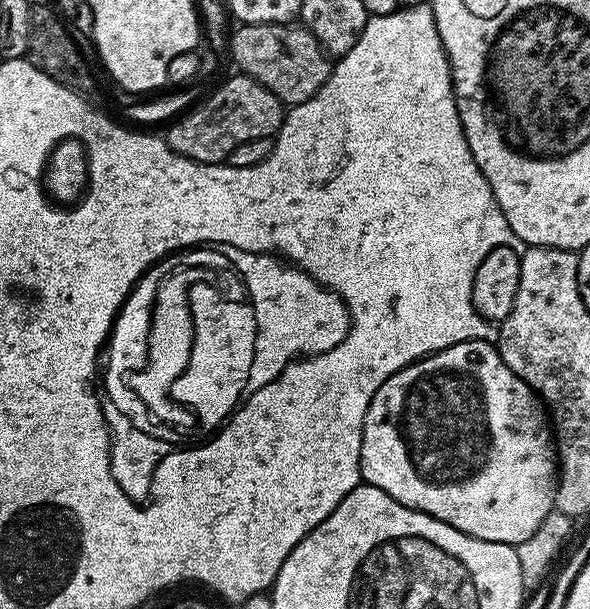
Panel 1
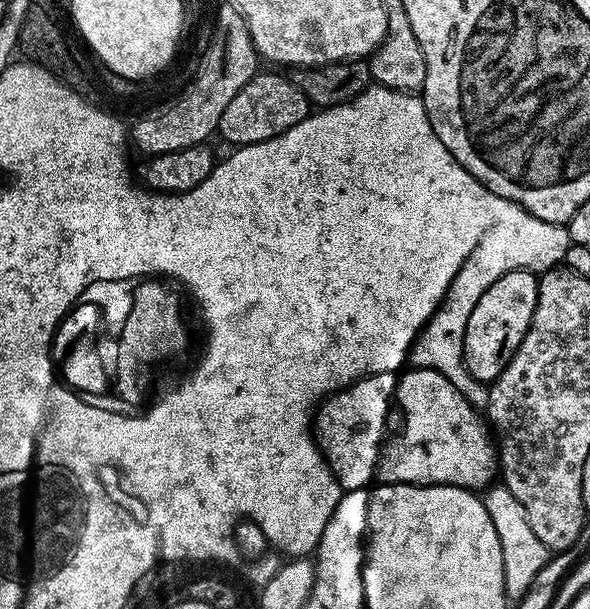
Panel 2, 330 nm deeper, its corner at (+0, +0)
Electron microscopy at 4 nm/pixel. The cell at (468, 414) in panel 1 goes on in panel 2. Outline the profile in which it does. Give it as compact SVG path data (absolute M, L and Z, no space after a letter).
M408 368L399 372L383 372L351 384L349 388L342 388L332 393L326 400L321 400L314 413L314 435L324 461L330 466L341 489L367 488L377 484L449 484L459 488L484 490L497 479L498 476L498 448L494 443L493 433L486 423L485 417L476 413L476 408L464 397L465 393L450 378L446 378L433 368Z

